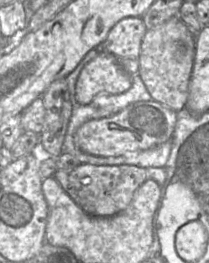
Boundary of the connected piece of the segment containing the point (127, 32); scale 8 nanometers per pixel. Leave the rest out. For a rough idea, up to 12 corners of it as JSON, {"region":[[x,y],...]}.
{"region":[[141,17],[123,18],[101,48],[137,60],[147,31]]}

